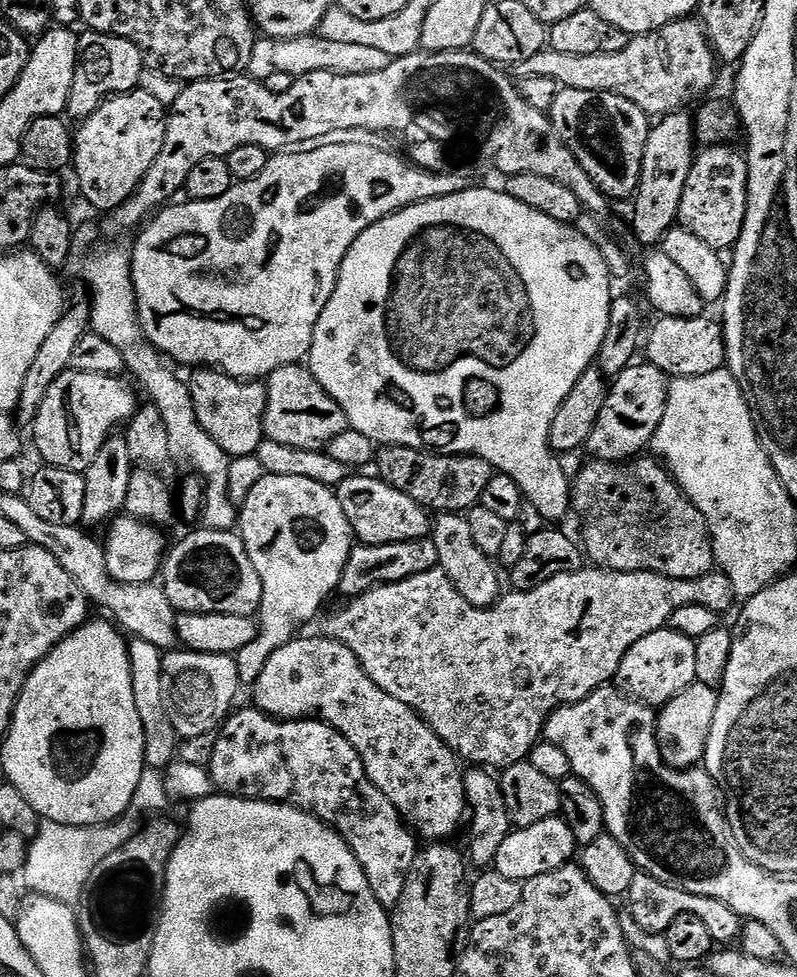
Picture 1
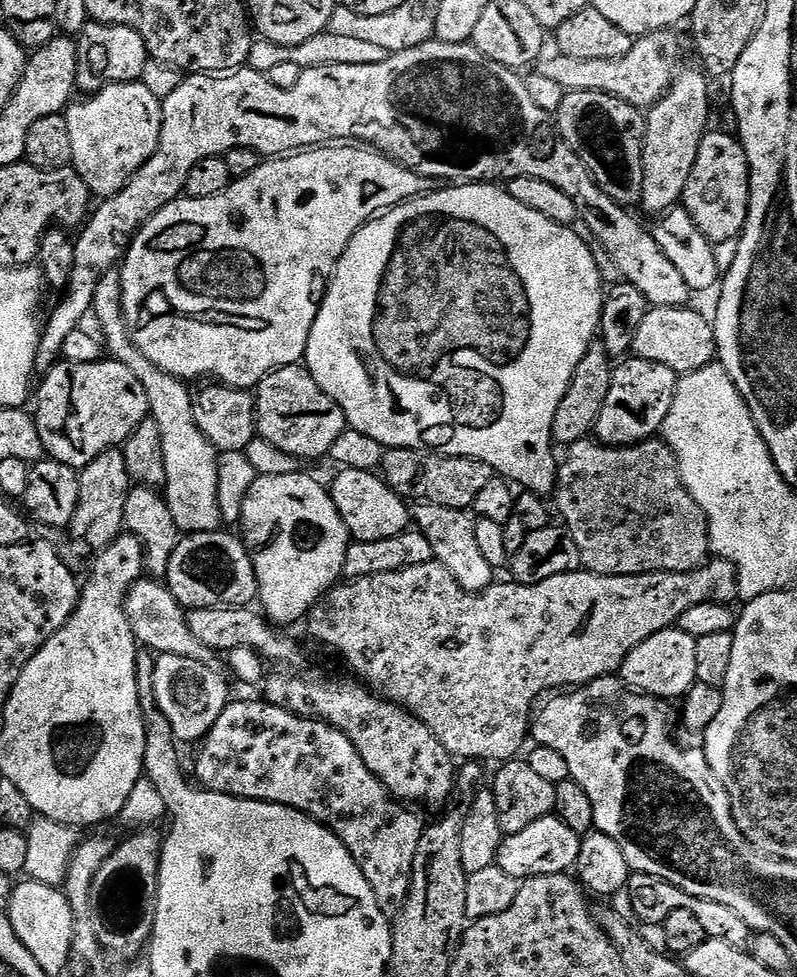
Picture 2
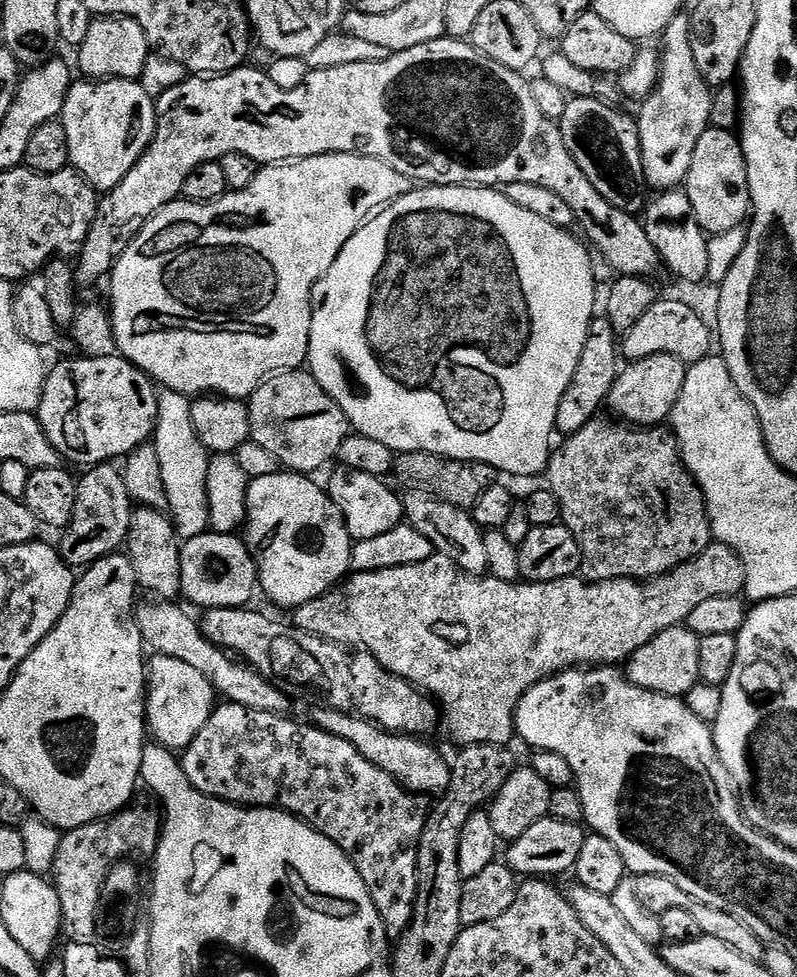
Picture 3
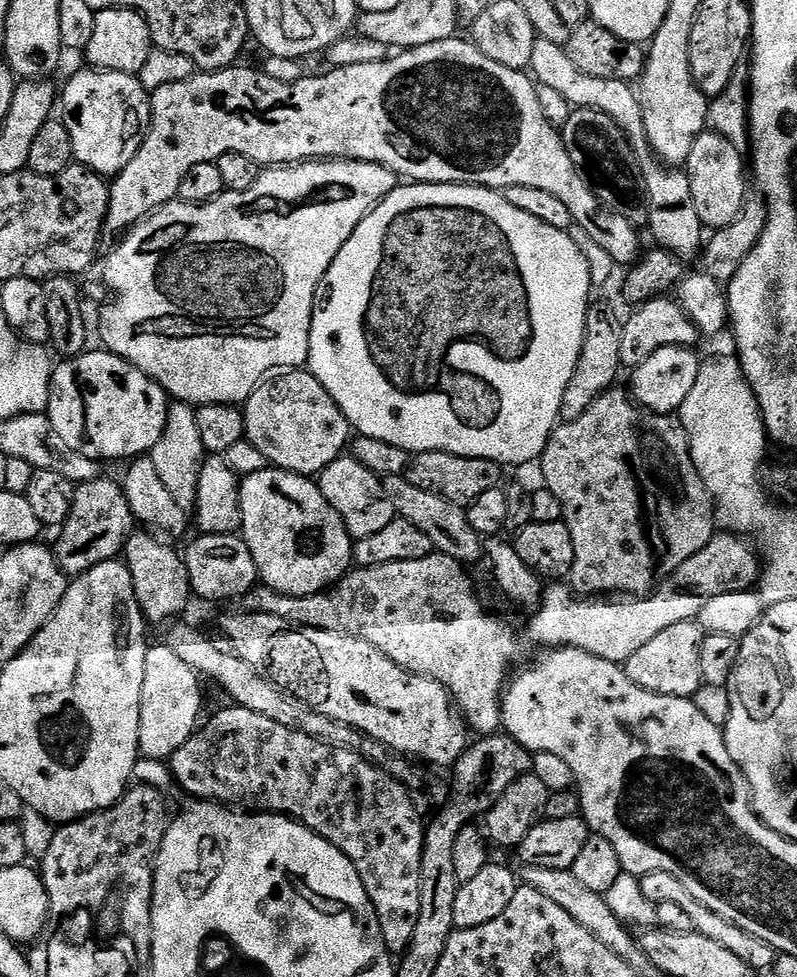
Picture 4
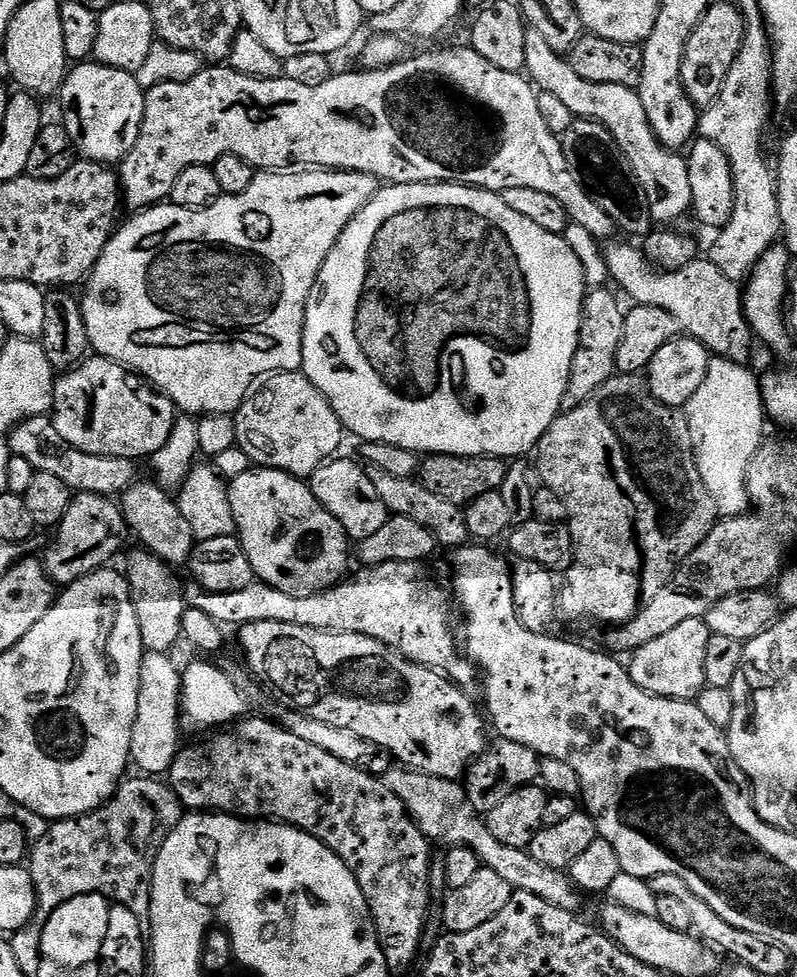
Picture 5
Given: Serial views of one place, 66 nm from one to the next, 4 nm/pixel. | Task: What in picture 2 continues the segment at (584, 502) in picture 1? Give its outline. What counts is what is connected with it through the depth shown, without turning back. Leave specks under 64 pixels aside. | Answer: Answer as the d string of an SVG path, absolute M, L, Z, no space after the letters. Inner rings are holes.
M589 438L579 440L577 444L571 445L567 452L568 457L565 460L563 457L556 474L554 508L558 513L559 519L561 516L565 520L563 523L566 525L566 531L572 535L574 542L578 546L583 571L597 572L603 576L641 576L647 572L689 572L695 568L701 568L702 565L708 563L710 559L708 519L702 510L702 506L698 506L698 502L694 502L690 490L684 485L680 477L680 467L676 461L676 456L671 448L664 443L663 439L643 440L641 444L630 444L627 448L610 448L607 444L601 444L595 439Z

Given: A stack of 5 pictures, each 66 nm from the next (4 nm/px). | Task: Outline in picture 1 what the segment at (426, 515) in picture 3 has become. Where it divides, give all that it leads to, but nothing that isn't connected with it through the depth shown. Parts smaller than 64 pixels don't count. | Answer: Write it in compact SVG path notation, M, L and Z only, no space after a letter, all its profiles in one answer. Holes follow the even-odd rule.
M459 512L439 513L431 521L430 539L434 542L434 546L438 546L439 568L448 575L450 582L454 582L454 590L458 590L458 594L462 594L462 598L466 598L470 606L488 608L500 599L502 587L500 588L499 574L501 573L493 557L482 554L482 550L478 550L470 531L467 515Z

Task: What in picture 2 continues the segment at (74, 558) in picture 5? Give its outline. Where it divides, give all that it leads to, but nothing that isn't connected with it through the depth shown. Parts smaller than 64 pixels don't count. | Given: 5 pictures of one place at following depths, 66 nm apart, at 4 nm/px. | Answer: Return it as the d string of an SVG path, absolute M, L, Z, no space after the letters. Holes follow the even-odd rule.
M120 450L104 452L98 458L94 458L94 462L79 469L79 473L78 510L74 510L70 533L72 532L73 538L82 547L89 548L92 554L99 554L125 531L124 515L130 487L126 458Z

